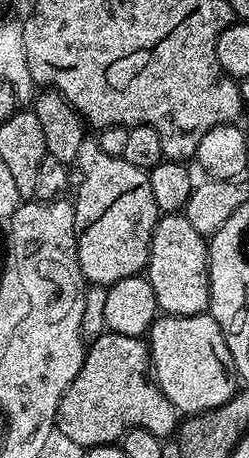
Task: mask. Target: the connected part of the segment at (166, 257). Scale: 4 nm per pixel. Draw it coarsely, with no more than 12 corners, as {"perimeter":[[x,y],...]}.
{"perimeter":[[163,214],[145,275],[160,313],[202,316],[209,244],[185,214]]}

